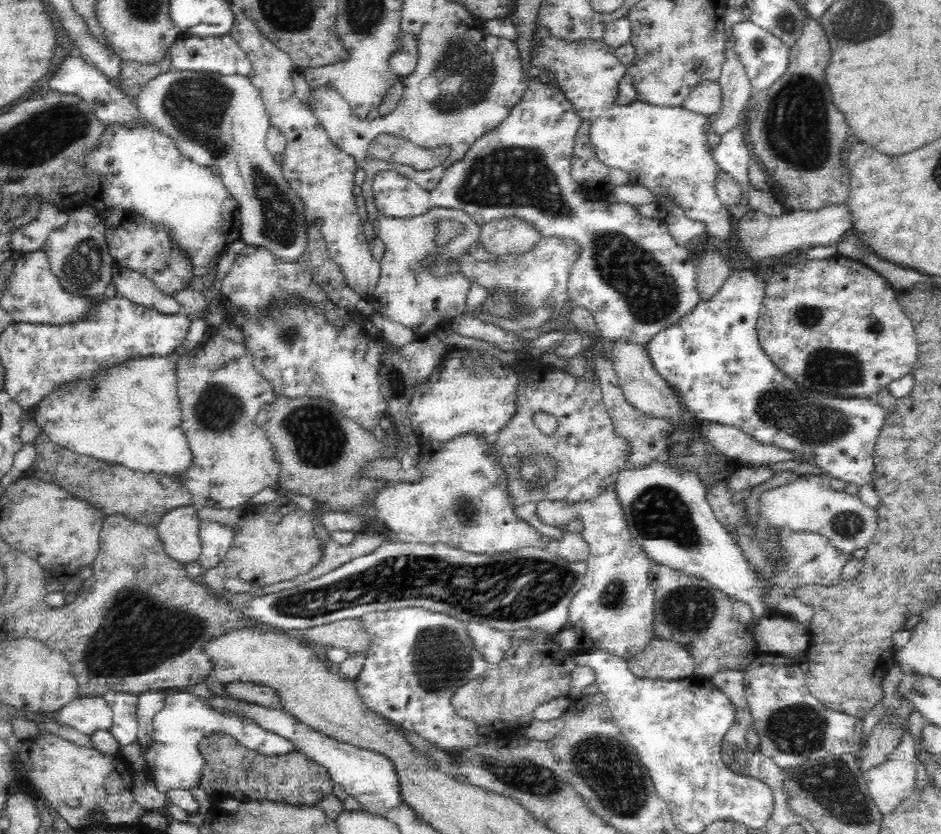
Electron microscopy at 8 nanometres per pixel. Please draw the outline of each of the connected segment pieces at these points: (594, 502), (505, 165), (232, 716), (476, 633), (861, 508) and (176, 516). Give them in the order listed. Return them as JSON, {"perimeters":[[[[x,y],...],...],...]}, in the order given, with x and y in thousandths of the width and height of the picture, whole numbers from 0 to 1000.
{"perimeters":[[[[655,579],[642,585],[635,595],[624,601],[613,603],[603,603],[600,600],[574,601],[571,606],[571,620],[576,628],[594,633],[599,639],[604,637],[605,626],[616,624],[620,628],[616,640],[627,656],[625,683],[621,691],[618,705],[608,716],[605,727],[606,748],[608,748],[608,755],[614,760],[612,781],[639,779],[667,793],[680,785],[685,775],[697,765],[695,763],[696,712],[695,706],[690,701],[688,689],[689,682],[697,674],[693,674],[681,662],[681,655],[672,649],[652,583]]],[[[566,92],[561,96],[560,108],[557,115],[553,118],[553,122],[543,133],[542,137],[521,158],[514,161],[504,169],[504,173],[499,176],[499,180],[493,186],[491,192],[482,194],[480,199],[476,200],[472,209],[468,212],[468,218],[463,222],[461,228],[453,230],[448,228],[437,213],[424,204],[410,204],[400,207],[397,212],[395,228],[397,235],[399,251],[401,251],[408,263],[414,261],[427,261],[434,263],[437,260],[444,260],[451,258],[459,249],[478,249],[485,252],[491,252],[497,255],[502,261],[502,265],[507,266],[512,271],[518,266],[527,265],[528,263],[538,263],[541,260],[548,261],[559,269],[565,271],[566,276],[570,276],[574,284],[593,284],[593,285],[608,285],[612,288],[612,291],[618,297],[614,313],[609,318],[606,324],[603,344],[603,354],[612,367],[623,369],[629,375],[633,386],[634,396],[638,400],[638,408],[644,412],[647,410],[655,410],[659,405],[671,410],[672,412],[689,414],[693,405],[697,404],[702,396],[714,391],[714,387],[721,386],[730,374],[733,374],[740,363],[744,360],[743,350],[741,349],[740,333],[739,333],[739,308],[734,303],[733,299],[729,299],[728,295],[723,295],[722,291],[714,284],[713,277],[710,275],[709,266],[707,264],[695,264],[695,261],[684,261],[677,254],[677,249],[670,247],[667,242],[648,243],[642,240],[632,239],[624,240],[616,231],[612,230],[614,221],[612,221],[607,212],[607,197],[605,188],[611,175],[610,164],[612,157],[616,151],[617,141],[612,135],[611,127],[608,121],[601,118],[601,114],[597,112],[595,106],[587,106],[580,103],[571,94]]],[[[191,830],[183,832],[183,835],[176,835],[174,849],[164,859],[163,874],[164,893],[153,905],[153,912],[155,914],[153,921],[157,923],[157,928],[164,934],[166,945],[175,951],[181,946],[202,947],[202,945],[206,945],[208,940],[211,940],[213,924],[218,915],[215,904],[211,902],[211,891],[216,887],[215,885],[219,885],[223,880],[241,880],[256,894],[279,906],[295,908],[313,902],[313,892],[305,887],[305,885],[281,873],[268,861],[255,859],[254,854],[233,851],[233,849],[224,847],[215,836],[202,832],[202,830]]],[[[497,746],[494,752],[502,772],[519,796],[529,796],[536,791],[544,767],[541,759],[506,746]]],[[[852,568],[846,578],[829,583],[820,588],[812,588],[804,597],[804,616],[799,626],[793,626],[796,634],[796,645],[802,655],[814,667],[816,677],[829,679],[833,674],[833,656],[829,649],[831,635],[863,637],[875,640],[891,659],[903,665],[912,657],[918,657],[931,643],[934,628],[932,627],[931,610],[923,608],[911,594],[903,592],[900,588],[891,590],[883,584],[883,572],[874,570]]],[[[207,606],[187,609],[175,616],[166,631],[174,664],[192,677],[204,676],[214,665],[209,613]]]]}

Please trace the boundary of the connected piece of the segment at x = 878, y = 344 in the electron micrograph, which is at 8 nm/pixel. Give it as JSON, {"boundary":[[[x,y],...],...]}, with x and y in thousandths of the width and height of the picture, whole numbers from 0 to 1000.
{"boundary":[[[888,305],[874,313],[863,312],[845,319],[832,320],[830,324],[823,326],[820,333],[814,341],[814,353],[804,381],[806,411],[808,411],[810,421],[820,433],[820,436],[842,458],[851,463],[852,468],[862,468],[876,475],[894,477],[895,480],[925,477],[925,472],[930,472],[935,466],[943,465],[946,458],[967,447],[976,429],[976,410],[969,385],[961,376],[960,367],[955,363],[955,355],[956,353],[950,348],[946,338],[933,326],[923,321],[922,318],[897,306]]]}

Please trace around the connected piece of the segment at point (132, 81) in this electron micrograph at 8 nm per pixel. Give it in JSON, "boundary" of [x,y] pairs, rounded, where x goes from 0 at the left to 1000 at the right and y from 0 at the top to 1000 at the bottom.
{"boundary":[[[176,61],[169,73],[163,76],[131,73],[128,83],[130,83],[132,92],[132,113],[135,113],[138,118],[145,118],[158,96],[184,83],[181,61]]]}

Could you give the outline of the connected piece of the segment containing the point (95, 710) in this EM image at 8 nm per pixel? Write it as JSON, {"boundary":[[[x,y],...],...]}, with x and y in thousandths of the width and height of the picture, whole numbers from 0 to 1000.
{"boundary":[[[84,836],[55,859],[60,861],[60,871],[72,869],[95,884],[102,876],[116,876],[121,863],[120,853],[108,836]]]}

